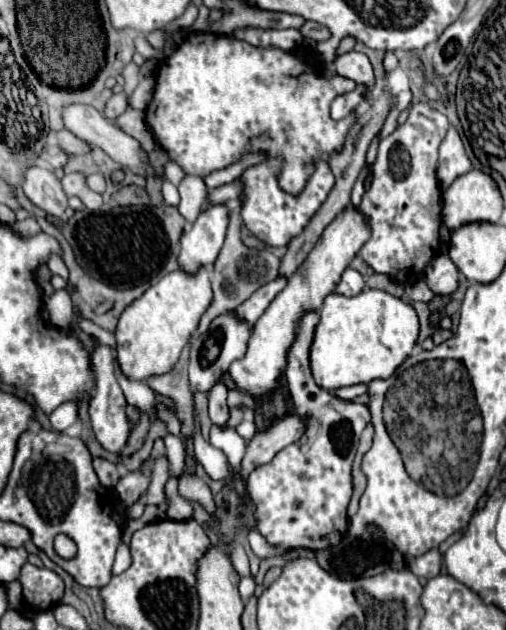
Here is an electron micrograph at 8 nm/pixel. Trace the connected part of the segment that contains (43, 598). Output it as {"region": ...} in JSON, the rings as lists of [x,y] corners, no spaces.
{"region":[[[30,563],[22,567],[20,581],[24,585],[24,605],[28,609],[52,609],[60,603],[60,577],[50,569],[38,569]]]}

